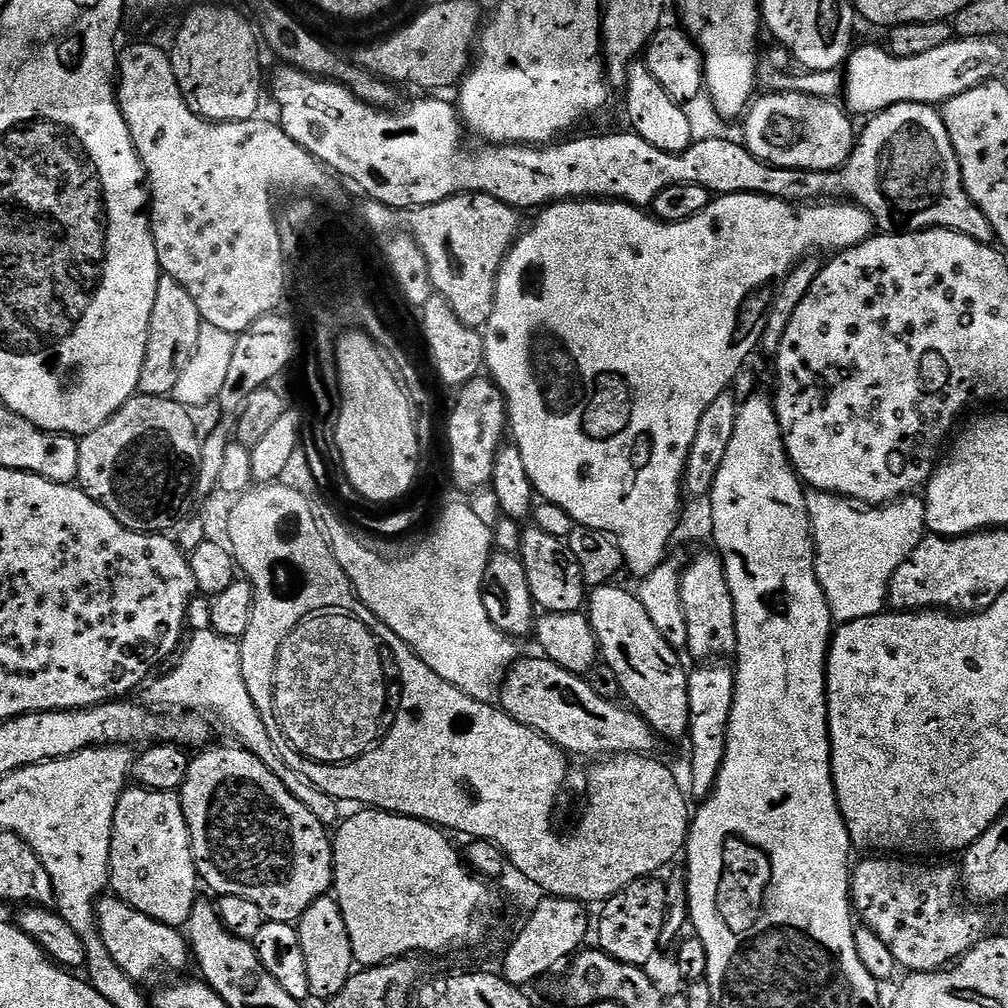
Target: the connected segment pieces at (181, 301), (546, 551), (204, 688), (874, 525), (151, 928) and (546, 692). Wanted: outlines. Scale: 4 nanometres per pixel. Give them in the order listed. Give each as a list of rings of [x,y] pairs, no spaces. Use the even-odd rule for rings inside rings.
[[[161,275],[154,310],[150,314],[146,362],[142,362],[140,375],[139,391],[143,395],[171,397],[174,386],[178,386],[182,370],[186,370],[190,358],[194,358],[201,323],[198,306],[194,306],[194,298],[186,294],[185,287],[174,282],[174,278]]]
[[[535,526],[525,527],[518,555],[524,564],[526,582],[530,582],[530,594],[537,609],[543,610],[545,613],[578,612],[585,607],[586,585],[582,578],[582,566],[578,566],[578,558],[574,558],[574,554],[561,537],[554,534],[546,534],[546,530]]]
[[[211,630],[196,632],[190,636],[182,648],[184,657],[165,676],[157,675],[147,685],[147,688],[149,687],[147,703],[161,704],[164,707],[161,709],[164,710],[183,710],[188,714],[217,716],[240,739],[237,741],[255,754],[279,778],[282,786],[286,786],[286,790],[290,790],[290,794],[294,794],[294,798],[298,798],[298,802],[302,802],[302,806],[306,806],[306,810],[310,810],[324,827],[337,827],[342,819],[339,801],[330,798],[330,794],[318,790],[314,782],[298,774],[298,770],[290,770],[290,766],[282,762],[282,754],[278,754],[278,746],[274,746],[266,730],[262,714],[258,714],[250,693],[246,691],[246,681],[242,679],[242,654],[239,643]]]
[[[812,490],[807,493],[807,498],[808,516],[812,519],[812,543],[816,546],[816,577],[828,599],[833,621],[841,625],[858,618],[879,616],[888,602],[888,587],[890,578],[894,578],[894,570],[910,558],[926,535],[923,499],[919,495],[909,494],[899,502],[865,510],[853,501],[830,492]]]
[[[105,894],[96,901],[96,925],[100,931],[102,942],[114,958],[118,966],[126,972],[130,979],[143,982],[159,972],[180,972],[187,964],[190,964],[190,949],[185,933],[178,928],[171,928],[122,902],[114,894]]]
[[[517,659],[504,675],[504,683],[498,689],[498,704],[506,715],[522,722],[522,726],[541,732],[573,757],[611,758],[629,752],[655,753],[658,737],[639,712],[602,698],[583,675],[568,672],[553,660],[539,659]]]

